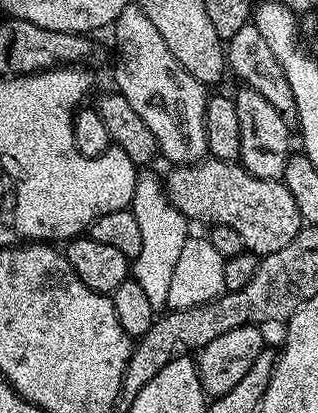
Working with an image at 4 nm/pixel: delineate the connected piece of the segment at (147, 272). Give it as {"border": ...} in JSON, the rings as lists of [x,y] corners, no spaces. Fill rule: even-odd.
{"border":[[[150,169],[139,170],[132,210],[140,224],[140,257],[133,260],[132,277],[140,285],[140,289],[144,289],[150,304],[155,309],[162,309],[166,307],[172,273],[175,272],[176,263],[188,236],[188,220],[171,205],[163,180],[157,179]]]}

